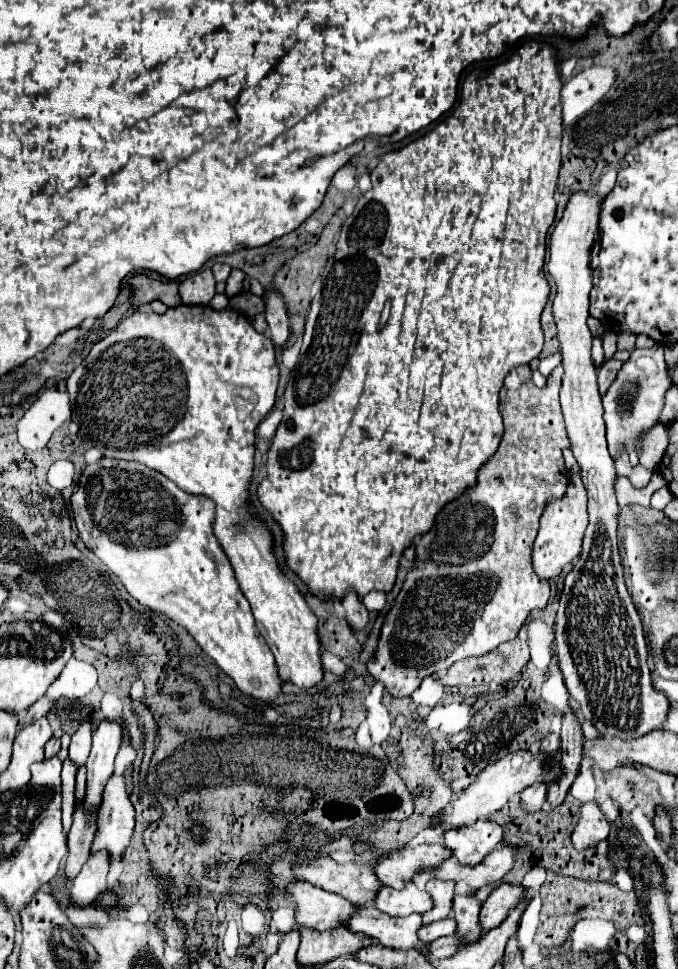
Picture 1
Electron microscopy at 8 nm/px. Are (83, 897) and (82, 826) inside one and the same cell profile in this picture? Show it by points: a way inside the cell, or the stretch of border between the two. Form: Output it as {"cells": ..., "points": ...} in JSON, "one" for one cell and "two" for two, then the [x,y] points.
{"cells":"two","points":[[69,882],[73,881],[73,878],[81,871],[90,855]]}

